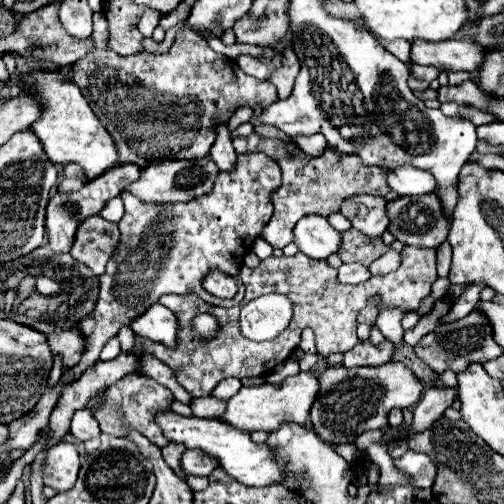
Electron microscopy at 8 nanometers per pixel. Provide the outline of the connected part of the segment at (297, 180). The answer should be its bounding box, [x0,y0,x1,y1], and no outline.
[234,134,390,248]

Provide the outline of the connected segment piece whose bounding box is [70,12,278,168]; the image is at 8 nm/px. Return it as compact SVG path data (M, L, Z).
M94 14L94 32L96 48L88 52L82 60L78 60L70 70L70 80L80 88L82 96L90 102L90 108L112 134L120 162L134 162L140 168L154 162L164 160L198 160L206 156L216 140L216 124L220 120L228 120L238 106L260 106L266 108L278 100L276 88L270 82L260 82L248 74L244 74L238 64L222 54L216 54L208 42L196 34L194 30L180 28L176 32L176 40L164 54L146 54L138 52L132 56L120 56L106 48L108 40L108 22L104 14Z

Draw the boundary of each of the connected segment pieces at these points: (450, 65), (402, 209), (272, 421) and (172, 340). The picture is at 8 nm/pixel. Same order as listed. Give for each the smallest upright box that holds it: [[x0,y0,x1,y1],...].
[[410,40,484,72],[388,194,450,248],[222,372,318,430],[132,304,178,348]]

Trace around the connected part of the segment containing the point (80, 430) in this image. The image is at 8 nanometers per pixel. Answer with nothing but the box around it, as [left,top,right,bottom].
[70,408,100,442]

